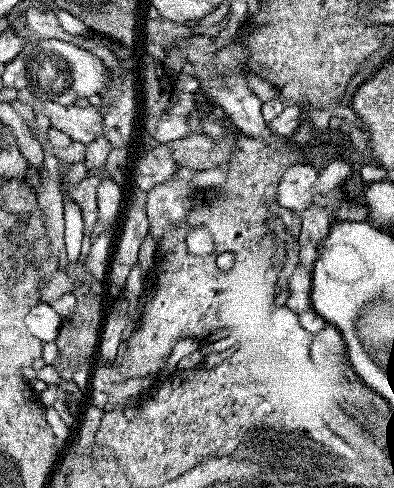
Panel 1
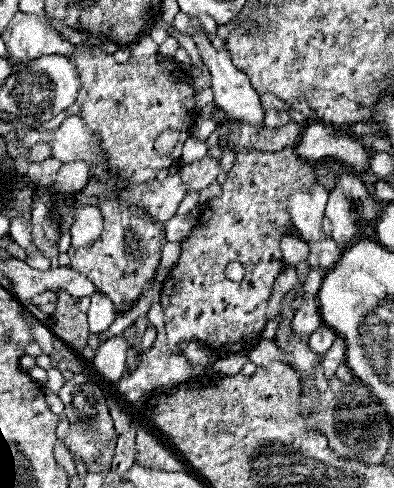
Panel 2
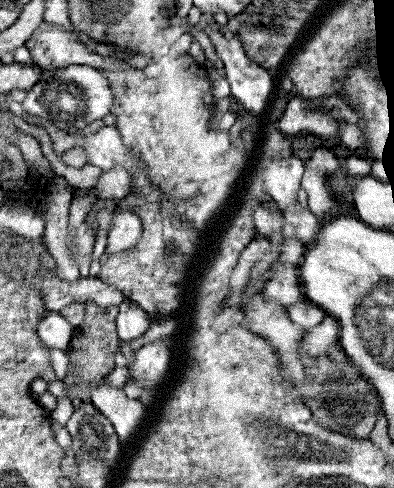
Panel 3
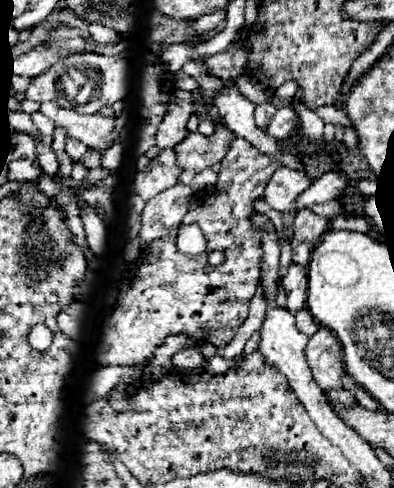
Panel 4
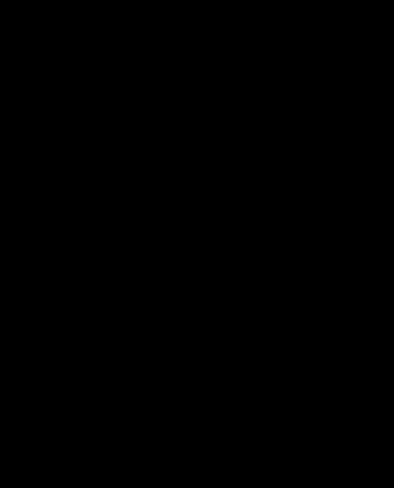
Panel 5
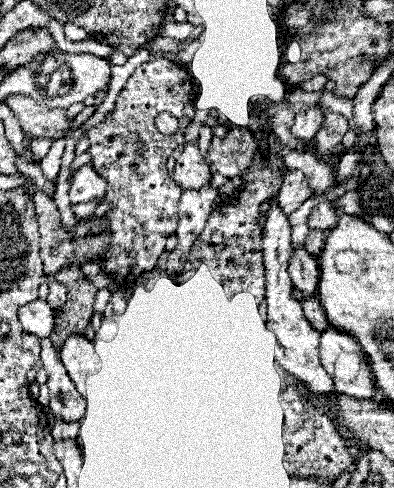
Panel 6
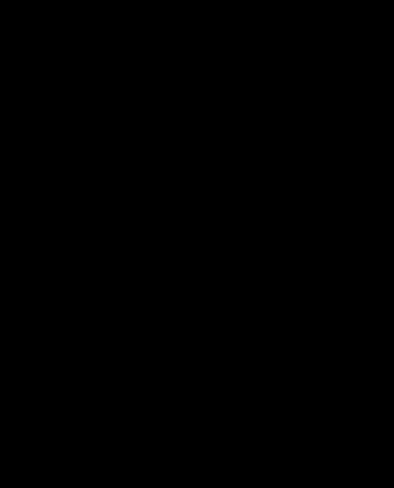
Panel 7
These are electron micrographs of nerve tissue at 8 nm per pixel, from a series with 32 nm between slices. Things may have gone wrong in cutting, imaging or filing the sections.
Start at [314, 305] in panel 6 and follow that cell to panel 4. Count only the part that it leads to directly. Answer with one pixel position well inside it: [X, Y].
[308, 326]

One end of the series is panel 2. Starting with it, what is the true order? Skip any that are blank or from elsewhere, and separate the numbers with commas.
2, 3, 1, 4, 6

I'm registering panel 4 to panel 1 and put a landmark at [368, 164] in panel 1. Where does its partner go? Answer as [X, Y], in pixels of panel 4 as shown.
[366, 177]

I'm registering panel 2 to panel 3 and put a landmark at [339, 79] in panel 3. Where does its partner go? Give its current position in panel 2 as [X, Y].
[366, 106]

